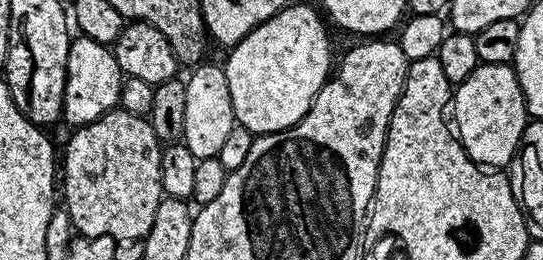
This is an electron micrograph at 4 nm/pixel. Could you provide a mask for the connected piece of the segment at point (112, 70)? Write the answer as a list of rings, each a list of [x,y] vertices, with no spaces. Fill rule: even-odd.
[[[81,34],[75,35],[68,50],[66,85],[62,115],[65,123],[81,126],[91,124],[104,113],[117,109],[122,99],[122,71],[113,51],[107,45]]]

